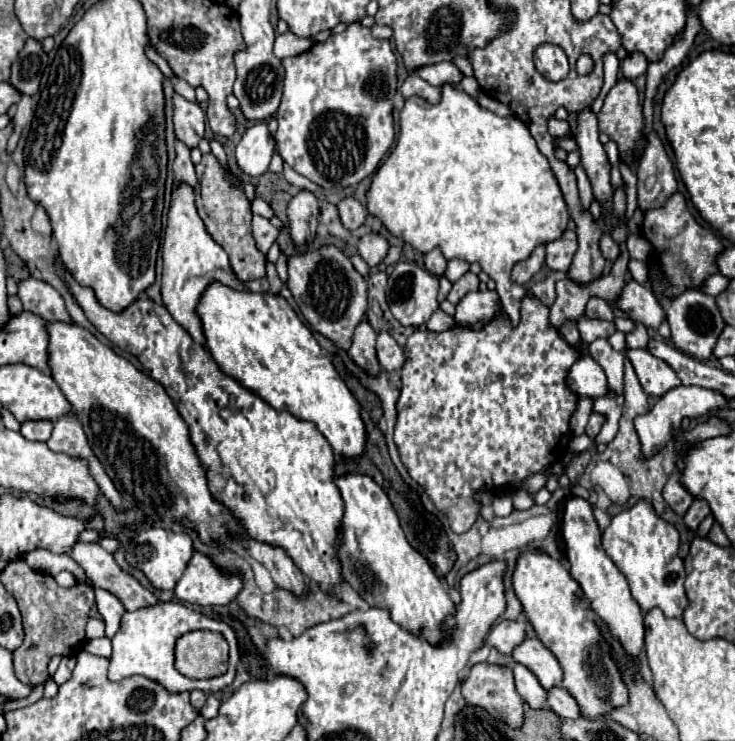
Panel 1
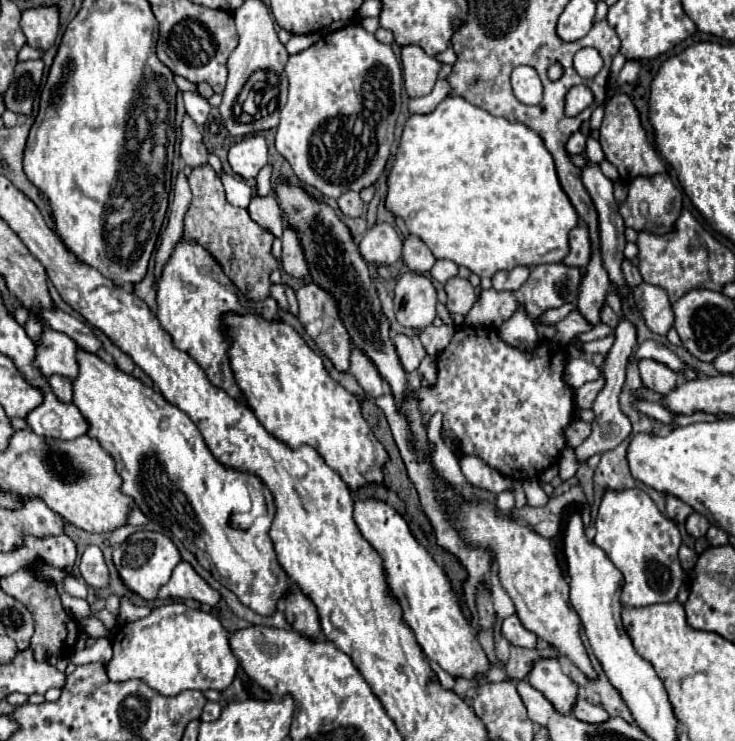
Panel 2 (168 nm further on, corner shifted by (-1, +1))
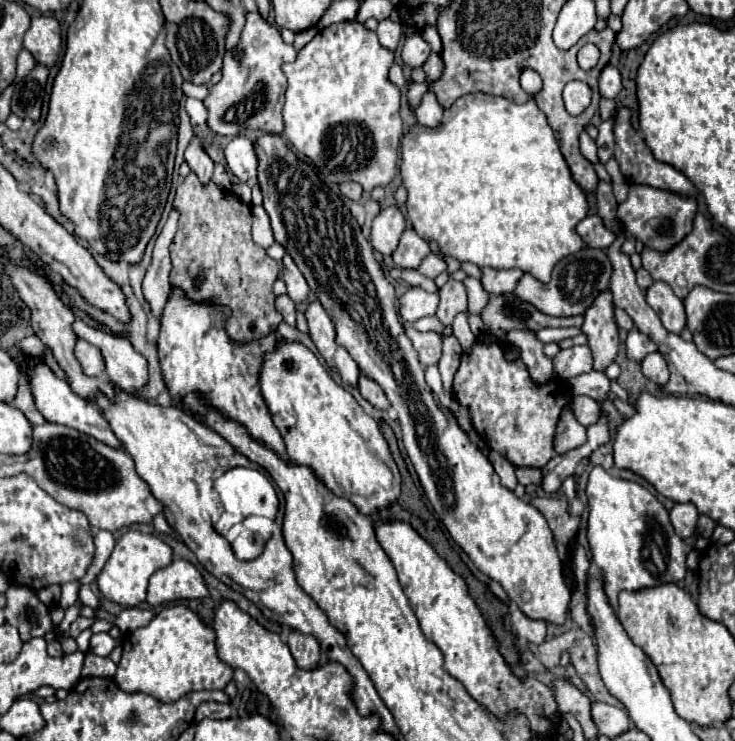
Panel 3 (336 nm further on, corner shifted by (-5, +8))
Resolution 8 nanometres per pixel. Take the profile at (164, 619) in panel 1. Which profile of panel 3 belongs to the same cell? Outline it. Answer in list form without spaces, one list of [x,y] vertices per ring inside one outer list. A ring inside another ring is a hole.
[[[185,605],[165,607],[147,627],[123,637],[123,659],[115,683],[125,693],[147,693],[163,703],[173,703],[189,691],[225,689],[233,669],[217,657],[215,633]]]

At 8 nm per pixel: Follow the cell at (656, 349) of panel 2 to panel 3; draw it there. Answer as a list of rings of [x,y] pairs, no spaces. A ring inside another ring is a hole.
[[[637,329],[627,333],[627,357],[631,361],[643,361],[643,357],[653,351],[657,351],[657,345],[647,335],[639,333]]]

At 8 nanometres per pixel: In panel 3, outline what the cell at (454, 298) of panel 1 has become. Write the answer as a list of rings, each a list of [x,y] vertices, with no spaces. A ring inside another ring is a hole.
[[[449,279],[441,289],[439,289],[439,307],[435,317],[443,323],[443,325],[451,325],[457,313],[465,313],[467,311],[467,293],[465,293],[465,285],[461,281],[453,281]]]

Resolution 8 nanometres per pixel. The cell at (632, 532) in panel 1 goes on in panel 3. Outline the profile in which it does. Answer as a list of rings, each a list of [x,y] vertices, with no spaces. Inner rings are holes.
[[[603,467],[589,473],[587,495],[587,541],[593,563],[601,569],[601,579],[609,605],[618,608],[619,591],[639,591],[663,583],[677,583],[685,577],[685,557],[691,548],[673,529],[669,511],[657,497],[639,483],[609,475]]]

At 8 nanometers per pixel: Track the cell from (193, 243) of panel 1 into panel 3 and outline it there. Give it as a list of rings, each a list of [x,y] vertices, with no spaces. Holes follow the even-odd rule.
[[[173,289],[171,297],[165,305],[163,319],[161,319],[161,335],[159,335],[159,365],[165,387],[171,399],[189,415],[197,419],[197,413],[189,411],[183,405],[187,393],[201,393],[207,407],[217,409],[225,419],[239,423],[247,429],[249,437],[267,449],[273,449],[283,461],[289,461],[285,443],[281,439],[279,429],[271,421],[271,413],[267,409],[265,399],[261,397],[259,389],[259,373],[263,355],[273,351],[277,337],[271,333],[261,341],[253,341],[249,345],[235,345],[231,343],[225,331],[225,319],[229,317],[227,307],[207,305],[207,303],[193,303],[189,301],[181,289]]]

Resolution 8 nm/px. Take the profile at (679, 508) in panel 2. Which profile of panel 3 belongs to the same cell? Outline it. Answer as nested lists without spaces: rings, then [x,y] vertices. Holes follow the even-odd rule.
[[[677,503],[671,509],[671,523],[677,529],[677,535],[681,539],[689,539],[695,533],[697,517],[699,517],[699,511],[697,511],[697,507],[693,503],[683,503],[683,505]]]

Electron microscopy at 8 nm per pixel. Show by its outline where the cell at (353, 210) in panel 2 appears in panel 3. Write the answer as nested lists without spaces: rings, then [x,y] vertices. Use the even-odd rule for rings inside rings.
[[[345,181],[345,183],[341,183],[339,189],[341,189],[341,193],[343,193],[345,197],[349,197],[349,199],[353,199],[353,201],[359,201],[361,195],[363,195],[361,185],[357,185],[357,183],[353,183],[353,181]]]

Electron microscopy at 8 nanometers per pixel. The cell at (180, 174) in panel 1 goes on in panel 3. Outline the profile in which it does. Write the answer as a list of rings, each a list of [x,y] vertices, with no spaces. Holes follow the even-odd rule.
[[[173,209],[163,231],[159,233],[153,249],[153,261],[145,273],[143,279],[143,295],[151,307],[151,315],[161,321],[161,313],[165,307],[165,301],[169,299],[171,285],[169,285],[169,271],[171,271],[171,259],[169,259],[169,245],[177,231],[177,217],[179,213]]]

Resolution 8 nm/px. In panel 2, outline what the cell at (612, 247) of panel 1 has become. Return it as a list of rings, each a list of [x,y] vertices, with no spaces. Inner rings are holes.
[[[625,258],[623,260],[623,264],[621,264],[621,268],[623,268],[623,276],[625,276],[625,280],[627,280],[627,284],[629,286],[639,286],[643,280],[641,280],[641,274],[639,274],[639,270]]]

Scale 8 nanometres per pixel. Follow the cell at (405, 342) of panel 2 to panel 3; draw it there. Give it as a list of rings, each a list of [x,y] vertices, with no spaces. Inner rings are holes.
[[[407,329],[407,337],[411,339],[415,351],[419,353],[419,361],[423,367],[437,365],[441,357],[441,337],[433,331],[419,333],[415,329]]]

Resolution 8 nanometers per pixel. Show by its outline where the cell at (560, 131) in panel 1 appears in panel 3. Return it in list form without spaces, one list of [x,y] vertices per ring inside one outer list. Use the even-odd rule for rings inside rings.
[[[583,131],[583,133],[581,133],[581,153],[583,153],[591,163],[599,163],[595,141],[587,135],[587,131]]]

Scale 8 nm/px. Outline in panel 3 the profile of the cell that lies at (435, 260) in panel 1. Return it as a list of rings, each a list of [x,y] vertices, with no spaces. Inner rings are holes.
[[[405,229],[397,249],[391,253],[391,259],[399,269],[417,269],[427,255],[431,255],[427,241],[421,239],[413,229]]]

